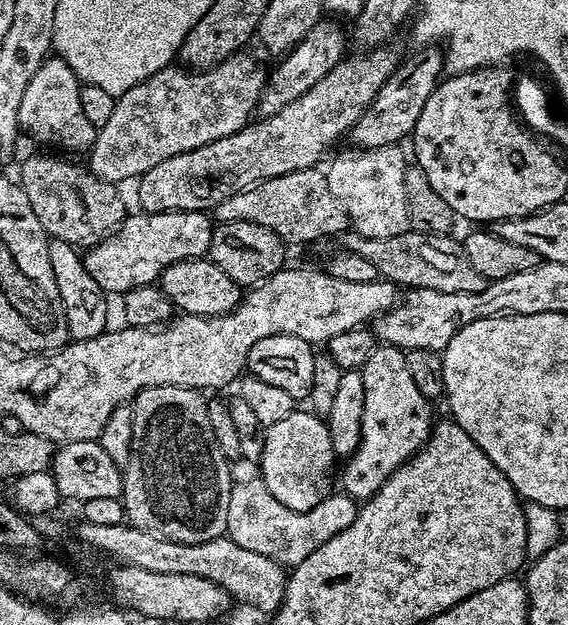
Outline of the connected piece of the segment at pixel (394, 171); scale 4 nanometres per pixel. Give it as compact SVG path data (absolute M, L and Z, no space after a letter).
M401 145L372 146L359 149L358 154L338 158L324 173L332 196L340 200L353 233L363 238L400 236L410 229L408 204L404 192L404 176L408 159Z

